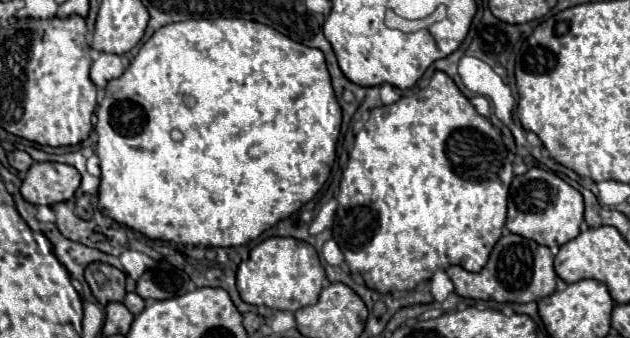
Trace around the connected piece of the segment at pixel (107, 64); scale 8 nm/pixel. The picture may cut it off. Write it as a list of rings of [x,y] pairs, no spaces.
[[[101,52],[95,56],[93,64],[91,64],[91,80],[95,86],[105,88],[105,84],[117,76],[121,76],[121,72],[125,72],[123,60],[117,54],[107,54]]]

